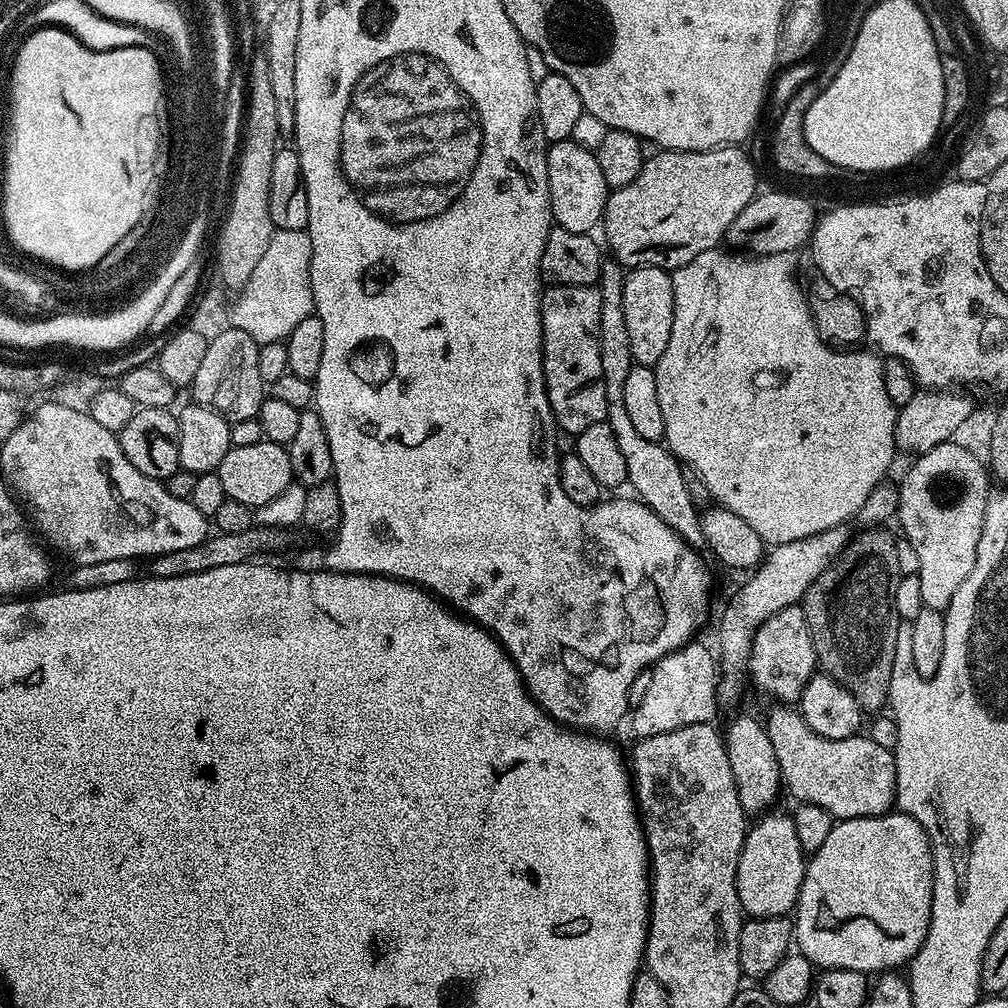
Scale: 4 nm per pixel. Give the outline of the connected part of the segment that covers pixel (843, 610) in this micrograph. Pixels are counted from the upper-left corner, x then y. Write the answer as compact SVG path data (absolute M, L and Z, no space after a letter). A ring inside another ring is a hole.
M868 526L860 532L851 537L848 541L847 548L832 561L832 565L827 568L822 574L818 574L818 578L811 586L804 591L804 598L802 601L802 607L804 609L804 617L808 623L808 633L812 639L812 651L816 653L816 663L819 671L825 676L834 678L842 687L851 694L857 703L860 704L861 709L865 713L876 712L881 707L882 709L888 703L888 687L890 686L890 669L894 667L894 646L898 642L898 626L900 625L901 618L896 613L896 607L894 606L894 590L896 589L896 582L900 579L901 574L899 572L897 551L895 550L897 537L891 536L887 532L887 527L884 526Z

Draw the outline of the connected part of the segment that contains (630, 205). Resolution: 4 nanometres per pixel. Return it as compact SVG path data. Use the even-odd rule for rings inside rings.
M725 146L722 148L712 148L709 152L673 152L671 150L657 151L657 156L649 155L644 161L638 176L634 178L629 185L621 188L611 189L608 193L608 201L606 202L606 210L604 211L604 219L602 221L602 233L608 239L608 248L611 259L624 265L625 269L634 268L662 268L665 270L675 270L686 266L690 262L694 262L694 258L698 258L698 254L702 254L706 250L717 247L721 242L720 239L727 234L733 227L735 219L741 214L750 201L756 197L758 187L756 187L756 168L752 165L750 157L744 153L745 149L740 146Z

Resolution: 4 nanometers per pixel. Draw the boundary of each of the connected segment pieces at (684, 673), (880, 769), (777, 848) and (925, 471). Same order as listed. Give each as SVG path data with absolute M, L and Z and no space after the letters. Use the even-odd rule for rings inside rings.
M689 642L678 651L672 651L663 656L653 665L652 680L640 705L632 710L630 721L636 736L644 739L654 734L670 733L671 730L681 729L682 726L711 723L716 710L720 708L716 698L716 681L718 679L718 664L715 655L704 646Z
M784 704L774 707L764 718L764 725L774 745L783 787L796 798L797 803L820 806L836 822L884 816L893 811L896 758L891 747L883 748L865 734L837 740L822 738L806 726L797 709Z
M776 811L761 815L757 819L760 821L749 827L738 858L736 889L740 906L749 917L758 920L788 916L796 907L804 881L806 853L799 845L793 817L788 812Z
M949 442L934 446L934 450L923 452L922 455L915 457L911 461L912 469L904 476L904 481L898 484L898 521L900 520L900 528L903 539L910 542L910 546L918 552L918 570L920 581L922 582L922 602L926 608L933 608L939 612L944 612L950 606L950 602L954 598L954 594L958 590L958 586L962 582L966 582L966 574L970 574L970 570L974 570L974 562L978 554L978 538L982 538L982 522L986 518L986 506L988 505L988 497L990 495L990 487L988 488L988 480L990 481L990 472L986 467L985 461L980 460L968 448L963 448L957 442Z

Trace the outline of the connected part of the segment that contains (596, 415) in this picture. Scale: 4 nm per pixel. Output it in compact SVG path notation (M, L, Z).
M553 284L545 287L540 297L544 381L552 419L561 433L575 434L608 418L602 354L598 354L601 310L600 289L590 284Z

